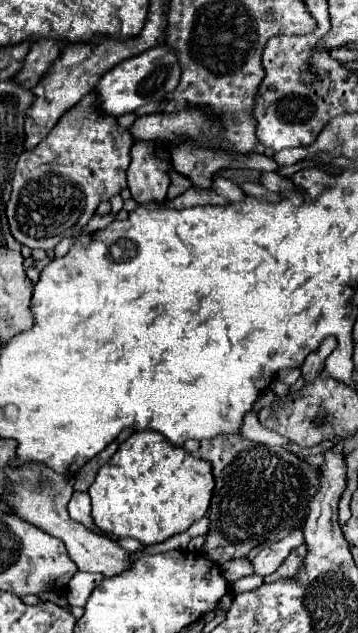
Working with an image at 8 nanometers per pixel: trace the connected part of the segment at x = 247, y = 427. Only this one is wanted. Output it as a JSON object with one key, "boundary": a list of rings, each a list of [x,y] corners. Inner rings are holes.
{"boundary":[[[249,410],[245,416],[243,416],[243,424],[241,424],[241,430],[239,430],[241,436],[249,438],[249,440],[255,440],[255,442],[261,442],[261,444],[271,444],[271,446],[285,446],[289,440],[285,440],[281,434],[275,434],[267,428],[263,428],[257,420],[257,414],[253,410]]]}

